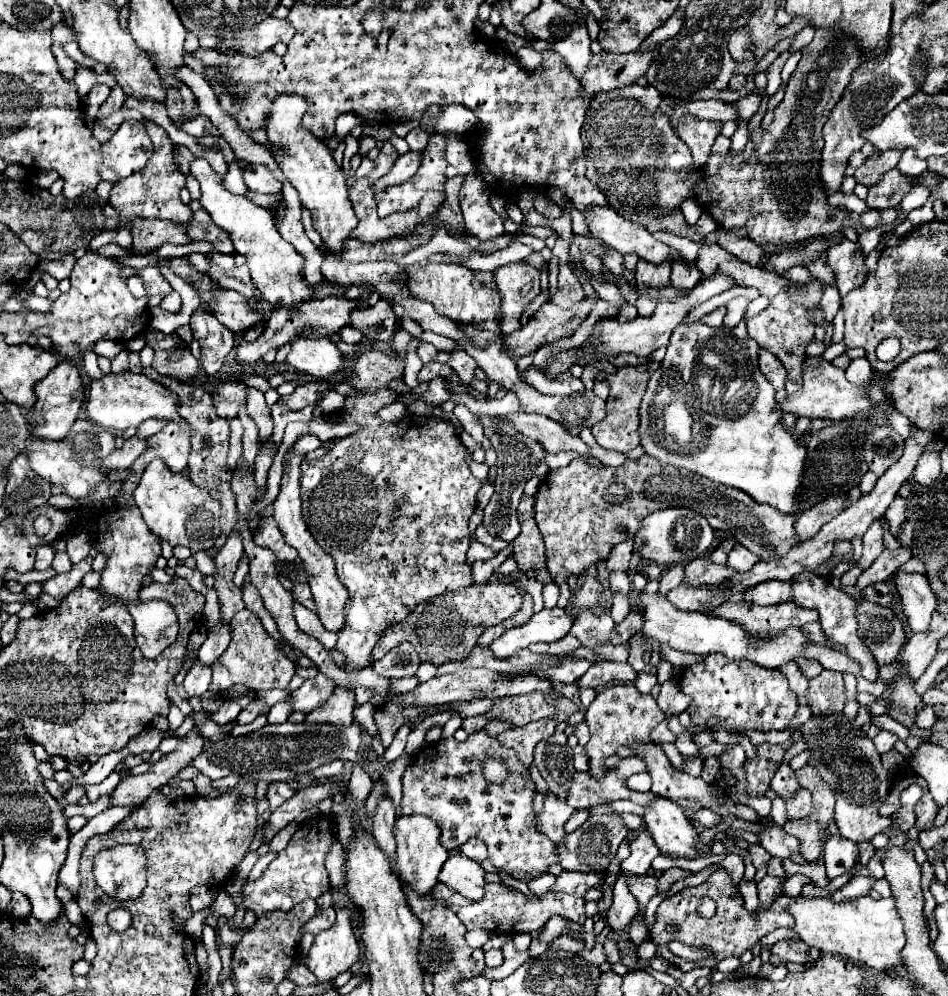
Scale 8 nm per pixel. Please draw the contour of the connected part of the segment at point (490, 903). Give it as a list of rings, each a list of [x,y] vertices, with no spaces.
[[[563,870],[557,876],[555,886],[551,888],[551,892],[547,892],[545,896],[525,896],[519,890],[507,890],[503,884],[487,884],[487,892],[481,900],[471,902],[465,900],[461,894],[451,892],[449,888],[441,888],[441,884],[437,884],[433,888],[433,896],[437,896],[439,900],[445,900],[445,904],[449,904],[449,908],[459,916],[459,920],[467,926],[467,930],[475,930],[475,928],[485,928],[497,934],[509,934],[509,932],[533,932],[537,928],[543,928],[543,924],[559,914],[565,916],[573,922],[583,924],[585,920],[581,920],[581,912],[583,912],[583,894],[589,888],[595,888],[597,884],[603,884],[605,872],[569,872]]]

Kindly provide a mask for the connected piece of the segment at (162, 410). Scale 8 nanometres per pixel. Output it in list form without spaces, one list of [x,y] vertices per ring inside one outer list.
[[[133,372],[121,374],[107,374],[99,380],[93,380],[87,390],[87,404],[85,404],[87,418],[95,424],[109,428],[111,432],[123,432],[129,426],[139,426],[147,418],[165,418],[165,420],[181,420],[177,414],[177,398],[159,382]]]

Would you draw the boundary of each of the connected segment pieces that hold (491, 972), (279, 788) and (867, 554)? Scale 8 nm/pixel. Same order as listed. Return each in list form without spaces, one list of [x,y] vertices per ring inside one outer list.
[[[512,940],[508,941],[503,947],[503,964],[499,968],[485,968],[483,970],[483,976],[491,978],[491,980],[499,980],[499,978],[505,978],[509,976],[521,962],[525,962],[529,958],[529,950],[517,950]]]
[[[271,782],[267,788],[267,800],[269,800],[269,808],[277,808],[277,804],[287,802],[297,790],[293,790],[291,786],[287,786],[285,782]]]
[[[875,520],[869,530],[865,532],[863,536],[863,556],[859,560],[859,564],[863,568],[869,568],[873,564],[873,560],[885,550],[885,544],[883,544],[883,526],[881,526],[881,520]]]

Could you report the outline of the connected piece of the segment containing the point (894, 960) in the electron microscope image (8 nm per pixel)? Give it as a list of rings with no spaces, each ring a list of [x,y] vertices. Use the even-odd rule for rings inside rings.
[[[799,896],[797,902],[791,904],[789,912],[793,912],[797,924],[797,936],[823,954],[843,956],[851,962],[859,962],[875,970],[887,970],[903,964],[901,950],[905,946],[905,930],[893,898],[873,900],[863,896],[835,904],[829,898],[807,900]]]

